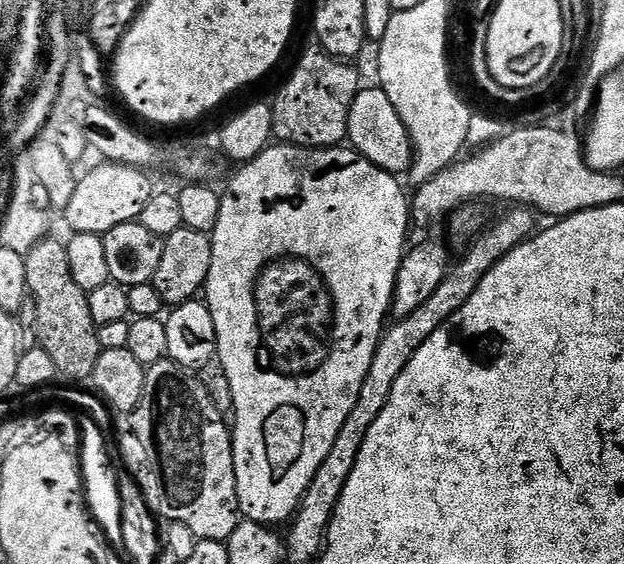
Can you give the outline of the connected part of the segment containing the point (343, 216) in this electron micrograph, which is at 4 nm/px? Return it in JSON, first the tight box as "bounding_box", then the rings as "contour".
{"bounding_box":[203,85,413,525],"contour":[[[376,85],[373,87],[361,88],[351,105],[350,117],[347,118],[347,140],[365,159],[352,151],[347,151],[347,146],[344,145],[338,147],[269,145],[257,159],[235,168],[236,176],[234,171],[227,180],[228,188],[223,188],[220,196],[218,221],[215,229],[210,232],[212,260],[203,294],[210,309],[210,317],[214,317],[218,364],[220,363],[225,377],[228,378],[228,391],[232,394],[232,407],[236,410],[236,424],[233,422],[230,427],[236,496],[240,515],[250,523],[284,525],[296,514],[300,498],[304,496],[304,491],[310,485],[314,473],[318,473],[318,465],[326,461],[326,453],[330,453],[334,437],[338,437],[342,425],[346,425],[346,417],[350,417],[350,409],[362,389],[362,381],[370,369],[370,361],[385,330],[384,318],[387,320],[390,315],[398,265],[409,242],[407,239],[408,227],[410,228],[410,199],[407,194],[404,196],[405,188],[402,183],[400,188],[399,181],[384,171],[400,174],[405,172],[411,166],[413,154],[408,131],[402,125],[394,105],[391,104],[383,88]]]}

